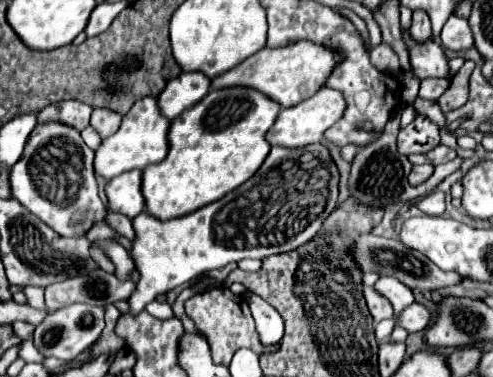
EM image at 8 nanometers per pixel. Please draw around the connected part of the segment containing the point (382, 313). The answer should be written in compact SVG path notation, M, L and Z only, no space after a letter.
M365 287L365 289L363 289L363 297L365 297L365 301L367 301L369 313L373 315L375 323L393 317L393 307L391 307L391 303L389 303L385 297L381 297L373 287Z

